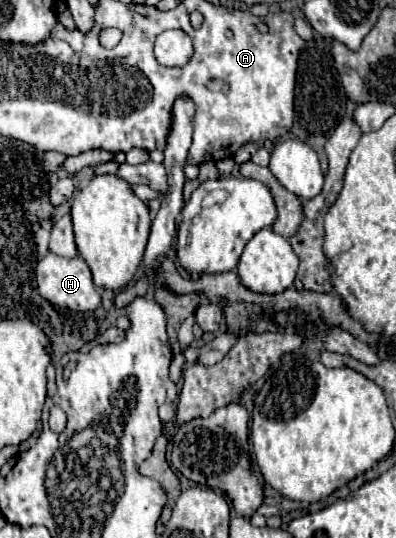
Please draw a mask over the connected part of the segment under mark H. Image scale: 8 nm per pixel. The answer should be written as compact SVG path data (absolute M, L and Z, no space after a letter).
M47 253L39 261L35 275L37 275L39 295L45 297L57 309L69 309L69 311L79 311L79 313L95 313L101 307L101 295L97 293L95 285L93 285L91 269L81 257L67 259L67 257L59 257L55 253Z

